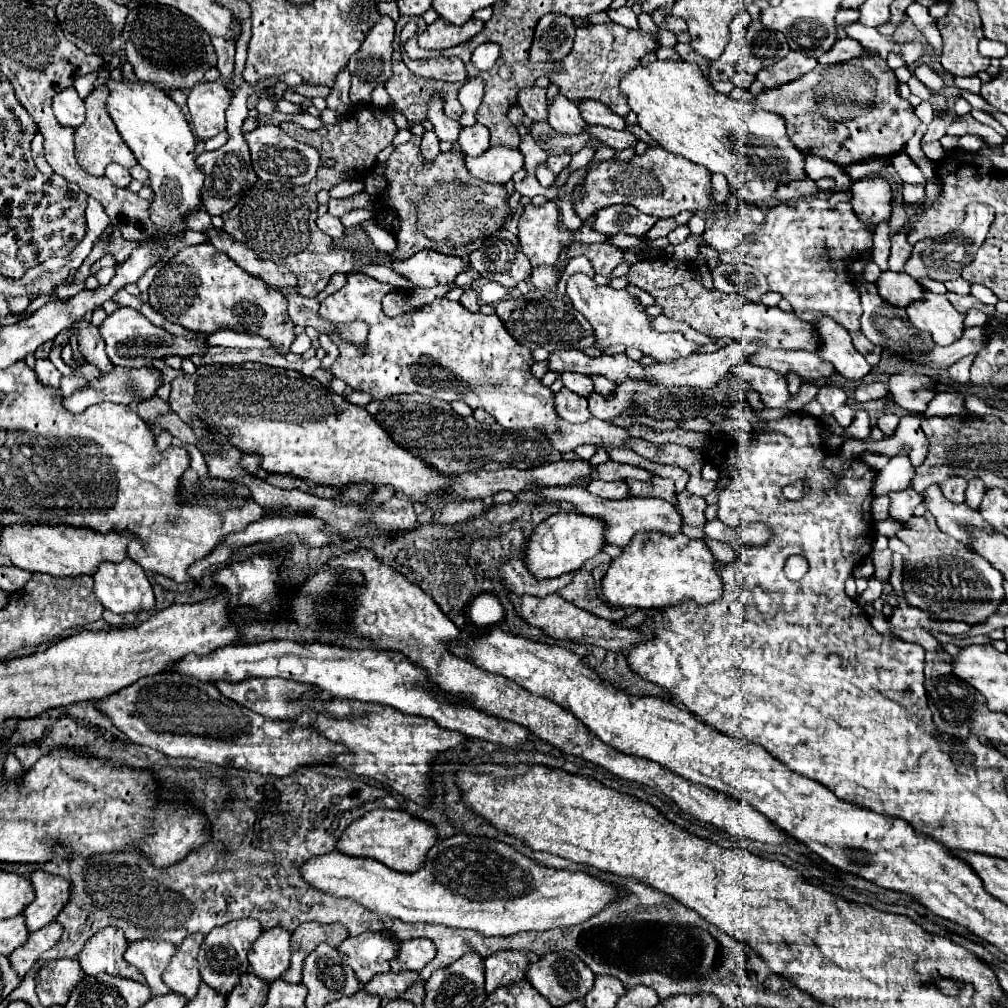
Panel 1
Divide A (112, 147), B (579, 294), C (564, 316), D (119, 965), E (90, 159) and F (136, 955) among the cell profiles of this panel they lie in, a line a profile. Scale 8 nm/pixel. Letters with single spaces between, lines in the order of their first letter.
A E
B
C
D
F

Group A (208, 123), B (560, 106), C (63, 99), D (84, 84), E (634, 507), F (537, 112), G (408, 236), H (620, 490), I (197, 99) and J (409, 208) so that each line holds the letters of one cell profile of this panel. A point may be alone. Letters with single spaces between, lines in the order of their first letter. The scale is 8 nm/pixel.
A I
B
C
D
E
F
G J
H

